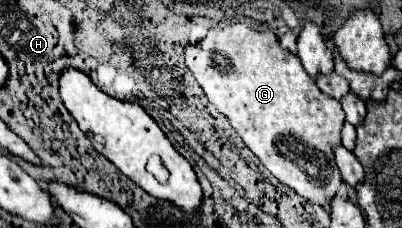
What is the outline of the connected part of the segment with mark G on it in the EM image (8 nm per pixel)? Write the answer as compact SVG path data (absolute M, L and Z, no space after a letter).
M234 22L228 26L214 26L208 30L206 38L184 48L186 66L192 70L196 80L202 84L208 100L230 120L234 130L242 136L244 144L254 152L254 156L284 184L294 192L308 198L312 204L328 208L328 202L342 186L340 170L334 162L332 146L340 144L340 130L344 124L344 110L340 100L324 96L308 72L302 68L300 58L284 50L278 38L270 30L254 30L246 22Z

